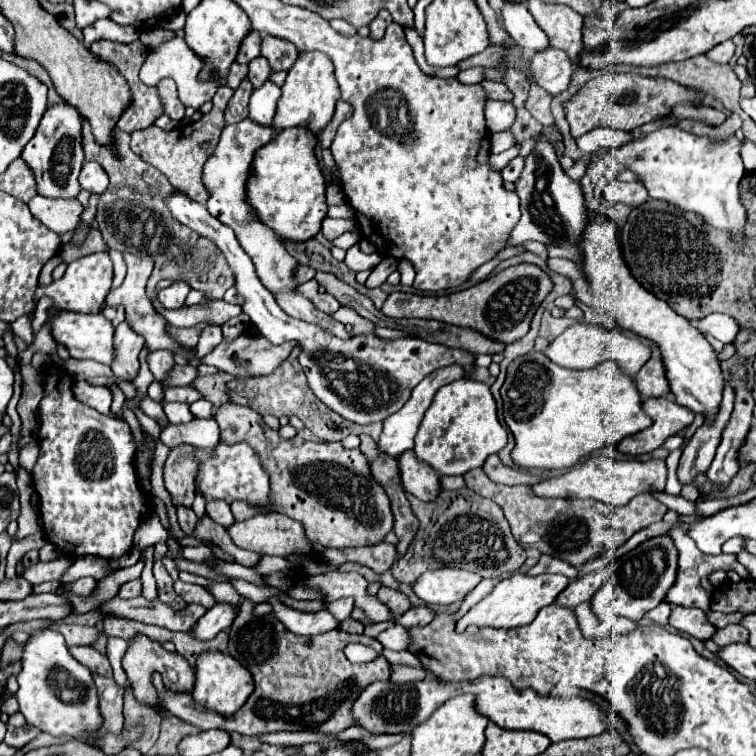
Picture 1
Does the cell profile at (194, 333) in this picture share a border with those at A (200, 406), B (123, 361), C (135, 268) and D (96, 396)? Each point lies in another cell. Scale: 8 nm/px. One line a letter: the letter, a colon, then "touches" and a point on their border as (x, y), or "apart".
A: apart
B: apart
C: touches (172, 337)
D: apart

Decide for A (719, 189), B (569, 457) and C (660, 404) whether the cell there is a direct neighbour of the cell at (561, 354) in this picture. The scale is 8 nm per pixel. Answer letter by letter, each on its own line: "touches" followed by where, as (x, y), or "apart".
A: apart
B: touches (590, 367)
C: apart

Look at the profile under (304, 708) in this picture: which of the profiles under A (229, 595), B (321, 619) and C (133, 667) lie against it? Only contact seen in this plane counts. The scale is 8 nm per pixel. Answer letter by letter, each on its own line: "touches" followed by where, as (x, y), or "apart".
A: touches (240, 605)
B: touches (299, 634)
C: touches (175, 692)

